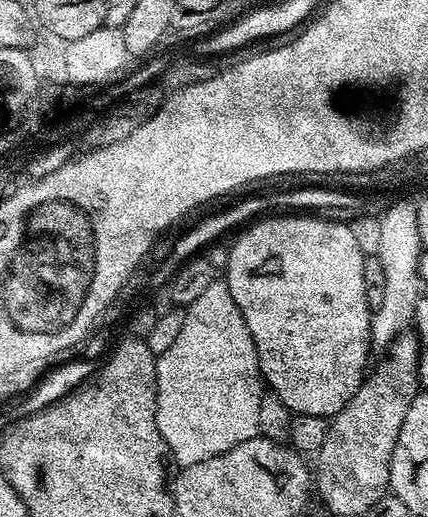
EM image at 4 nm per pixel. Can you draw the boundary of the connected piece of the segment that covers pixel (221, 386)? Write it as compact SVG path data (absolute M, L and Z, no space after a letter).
M220 282L209 286L209 290L205 290L205 294L201 294L201 298L197 298L191 304L186 305L185 309L187 317L185 318L185 326L181 329L181 334L178 335L173 346L169 350L165 350L155 361L155 373L157 374L155 385L159 388L157 390L157 410L155 411L157 426L161 430L165 442L171 447L171 456L174 463L176 460L176 465L179 466L186 466L193 462L205 462L205 458L213 458L217 454L228 452L233 446L260 435L261 406L265 395L265 377L263 369L259 367L259 351L255 345L253 334L247 325L247 319L243 317L243 311L239 308L239 303L230 285L227 282Z

